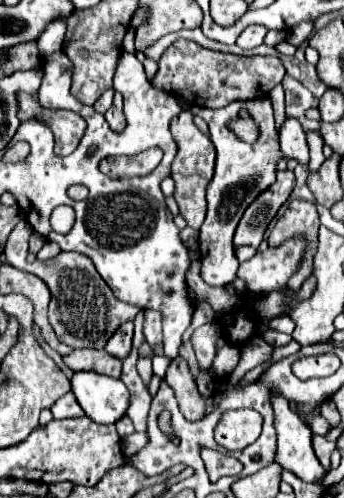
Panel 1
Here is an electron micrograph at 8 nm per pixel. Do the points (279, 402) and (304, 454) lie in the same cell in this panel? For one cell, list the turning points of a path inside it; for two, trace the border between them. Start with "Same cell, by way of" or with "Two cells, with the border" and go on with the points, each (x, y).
Same cell, by way of (283, 428)

